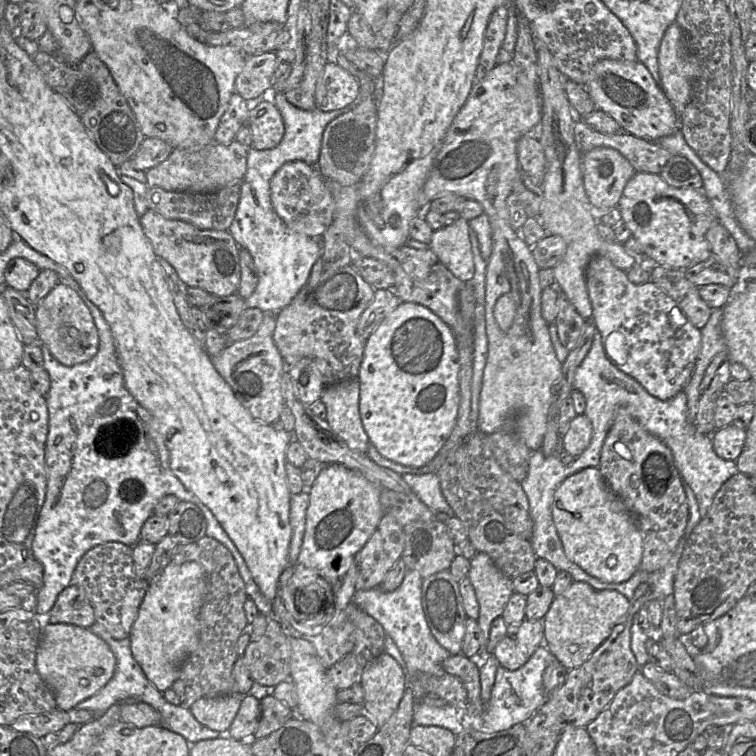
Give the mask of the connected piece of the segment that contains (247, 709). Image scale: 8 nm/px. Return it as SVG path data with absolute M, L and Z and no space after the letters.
M247 694L242 697L239 710L226 735L237 741L254 739L261 715L260 701Z

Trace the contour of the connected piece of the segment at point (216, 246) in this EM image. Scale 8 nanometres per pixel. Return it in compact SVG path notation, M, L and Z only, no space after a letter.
M150 209L139 221L155 254L168 261L188 287L204 289L214 296L237 293L241 280L240 247L228 230L203 230L187 222L166 219Z

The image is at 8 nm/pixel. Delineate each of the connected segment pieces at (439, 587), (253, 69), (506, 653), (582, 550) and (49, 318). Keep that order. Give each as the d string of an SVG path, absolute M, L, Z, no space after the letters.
M443 570L423 580L422 608L432 635L451 655L461 654L467 615L462 605L459 583Z
M276 52L248 56L245 66L235 81L235 91L244 100L255 99L271 91L277 68Z
M524 619L507 626L504 637L496 646L493 655L500 666L514 671L522 667L544 644L544 624L542 620Z
M587 467L565 479L554 493L552 517L569 560L606 583L629 580L643 556L642 532L635 516L607 485L598 467Z
M63 283L56 286L36 306L38 340L46 345L61 364L73 366L91 360L99 348L98 330L83 300L71 287Z

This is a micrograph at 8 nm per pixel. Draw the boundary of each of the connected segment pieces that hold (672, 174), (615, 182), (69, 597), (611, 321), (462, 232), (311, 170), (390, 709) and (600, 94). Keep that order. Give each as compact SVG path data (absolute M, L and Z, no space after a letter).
M672 155L659 175L672 187L702 191L703 181L699 172L682 156Z
M594 148L581 157L584 189L594 211L618 207L627 182L636 173L617 150Z
M70 584L59 593L53 608L45 622L51 624L65 623L82 628L90 628L95 623L93 607L84 590Z
M595 255L590 259L585 271L585 281L592 307L591 320L601 335L602 345L609 360L619 370L634 378L639 384L641 384L644 387L644 389L649 394L662 401L666 401L673 398L679 392L683 391L686 385L688 384L695 367L695 362L700 352L701 332L691 323L691 321L687 318L687 316L677 305L677 303L663 290L656 286L652 281L649 280L644 284L635 285L628 279L626 272L627 271L623 271L615 267L613 263L605 256Z
M458 217L452 224L433 231L428 244L441 263L461 281L470 281L474 274L468 230L468 221Z
M303 161L285 163L270 180L270 198L277 215L292 230L320 238L333 222L334 202L316 166Z
M383 652L366 663L361 685L365 715L380 729L396 712L407 685L407 674L400 664Z
M602 59L593 66L585 88L598 110L608 114L624 131L637 138L656 141L661 137L671 135L679 128L679 116L649 70L639 61Z

